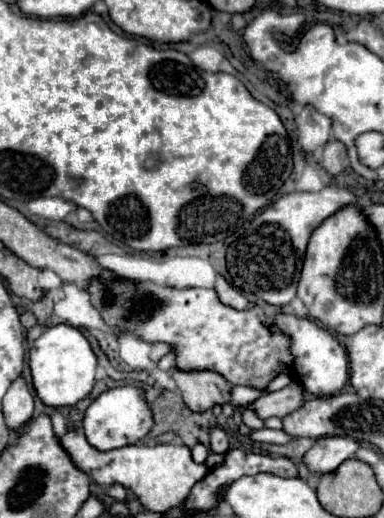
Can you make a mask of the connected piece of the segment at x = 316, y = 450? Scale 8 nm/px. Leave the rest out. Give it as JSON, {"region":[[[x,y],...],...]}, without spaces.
{"region":[[[325,436],[319,438],[303,456],[303,464],[313,474],[329,474],[341,462],[355,456],[359,442],[341,436]]]}

